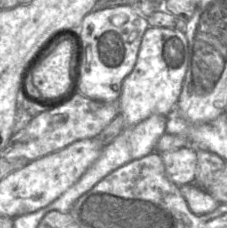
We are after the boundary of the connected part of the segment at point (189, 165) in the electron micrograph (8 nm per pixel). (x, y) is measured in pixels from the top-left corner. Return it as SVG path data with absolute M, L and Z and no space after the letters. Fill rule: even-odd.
M182 147L160 153L168 178L177 186L192 184L196 177L197 150Z

